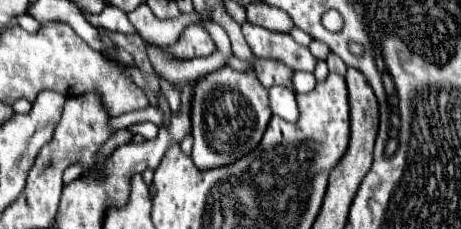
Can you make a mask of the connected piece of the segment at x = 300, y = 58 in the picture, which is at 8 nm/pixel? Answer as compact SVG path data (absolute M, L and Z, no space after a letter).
M250 22L242 24L242 34L258 58L278 60L292 70L306 70L306 72L312 72L316 66L316 58L310 54L310 50L296 44L290 34L270 32Z

